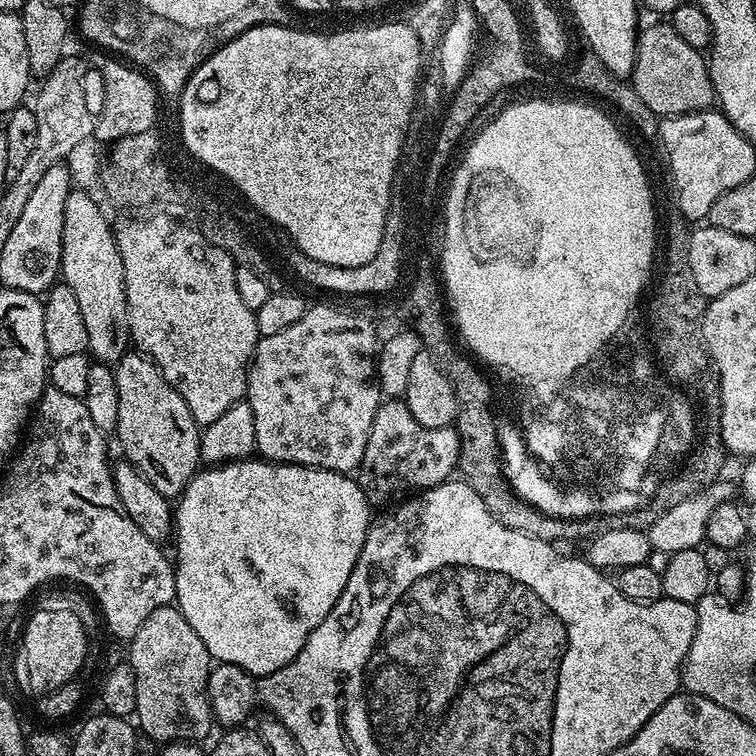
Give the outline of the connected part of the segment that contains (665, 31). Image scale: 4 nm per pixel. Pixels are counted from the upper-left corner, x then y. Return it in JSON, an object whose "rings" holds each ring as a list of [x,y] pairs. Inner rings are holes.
{"rings":[[[671,23],[652,24],[645,32],[643,29],[639,33],[636,41],[635,66],[632,67],[630,83],[642,102],[659,117],[681,116],[688,112],[707,111],[715,103],[715,92],[712,79],[709,76],[708,65],[701,49],[689,46],[678,35],[678,30],[672,28]]]}

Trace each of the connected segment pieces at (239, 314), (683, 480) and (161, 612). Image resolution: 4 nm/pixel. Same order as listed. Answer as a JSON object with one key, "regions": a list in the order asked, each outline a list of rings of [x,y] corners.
{"regions":[[[[153,220],[151,223],[129,223],[120,228],[119,237],[116,239],[118,254],[122,254],[122,266],[124,267],[124,289],[126,290],[126,302],[128,303],[128,331],[133,345],[136,344],[141,353],[153,360],[160,368],[161,374],[166,378],[166,382],[172,384],[178,394],[190,406],[190,414],[194,414],[197,424],[203,426],[214,422],[214,418],[222,418],[230,406],[241,403],[245,399],[248,390],[248,366],[252,363],[252,353],[256,350],[256,342],[261,334],[256,325],[256,314],[242,302],[242,297],[238,294],[236,285],[236,269],[238,267],[235,260],[221,255],[218,251],[207,253],[207,249],[200,249],[197,243],[183,228],[176,228],[174,224],[168,224],[164,220]]],[[[456,416],[454,421],[454,427],[456,433],[460,436],[460,463],[458,465],[459,475],[463,480],[472,487],[473,490],[482,498],[482,502],[490,510],[492,519],[496,520],[502,526],[506,526],[510,530],[516,530],[518,534],[526,534],[530,538],[538,538],[542,542],[551,544],[553,546],[560,546],[563,540],[581,540],[581,542],[587,542],[593,540],[598,534],[609,533],[613,530],[626,530],[626,529],[638,529],[646,532],[650,525],[653,525],[658,516],[666,510],[670,510],[673,506],[678,506],[679,503],[688,501],[693,497],[699,495],[705,495],[709,489],[709,486],[715,484],[721,477],[721,472],[724,466],[724,456],[726,457],[726,449],[724,443],[722,443],[720,436],[717,433],[712,432],[706,442],[706,448],[712,452],[712,468],[698,468],[696,466],[684,467],[677,478],[667,477],[664,481],[661,481],[655,494],[650,499],[650,503],[643,508],[635,508],[626,513],[614,513],[613,515],[604,515],[599,518],[593,519],[560,519],[558,517],[548,516],[545,513],[540,512],[536,508],[532,508],[526,501],[519,498],[515,492],[509,487],[507,480],[504,476],[504,470],[501,468],[501,460],[492,460],[492,452],[484,452],[484,448],[472,448],[472,444],[484,444],[484,440],[492,440],[497,436],[497,424],[464,424],[464,416]]],[[[175,606],[167,608],[159,608],[154,610],[154,614],[150,614],[150,618],[146,618],[146,622],[142,622],[142,626],[138,626],[138,634],[134,634],[130,643],[127,645],[128,656],[127,663],[132,665],[134,670],[134,678],[136,679],[136,689],[138,690],[138,698],[136,699],[135,719],[138,721],[138,728],[141,733],[144,732],[152,740],[157,740],[157,745],[167,746],[177,742],[200,742],[200,739],[211,730],[214,725],[214,717],[212,715],[212,704],[208,701],[208,676],[212,673],[214,661],[208,655],[206,646],[202,646],[202,638],[198,638],[198,634],[194,634],[194,626],[190,626],[190,622],[186,622],[186,618],[180,613],[180,609]]]]}

